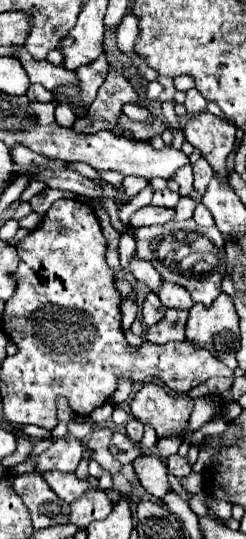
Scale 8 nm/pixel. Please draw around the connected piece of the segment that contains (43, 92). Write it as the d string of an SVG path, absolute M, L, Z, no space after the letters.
M30 84L28 92L26 92L28 100L32 102L52 102L52 92L48 92L44 86L40 84Z

